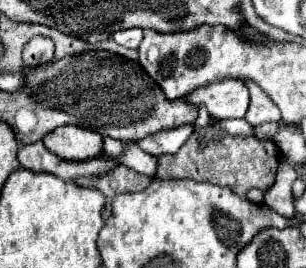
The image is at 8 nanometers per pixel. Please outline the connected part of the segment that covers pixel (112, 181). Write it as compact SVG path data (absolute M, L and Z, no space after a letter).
M118 165L116 169L106 171L102 175L82 175L82 177L74 179L76 185L98 189L106 195L106 205L104 205L106 213L110 213L110 209L112 209L112 197L114 195L142 191L150 181L152 181L150 177L136 173L134 169L128 169L124 165Z

